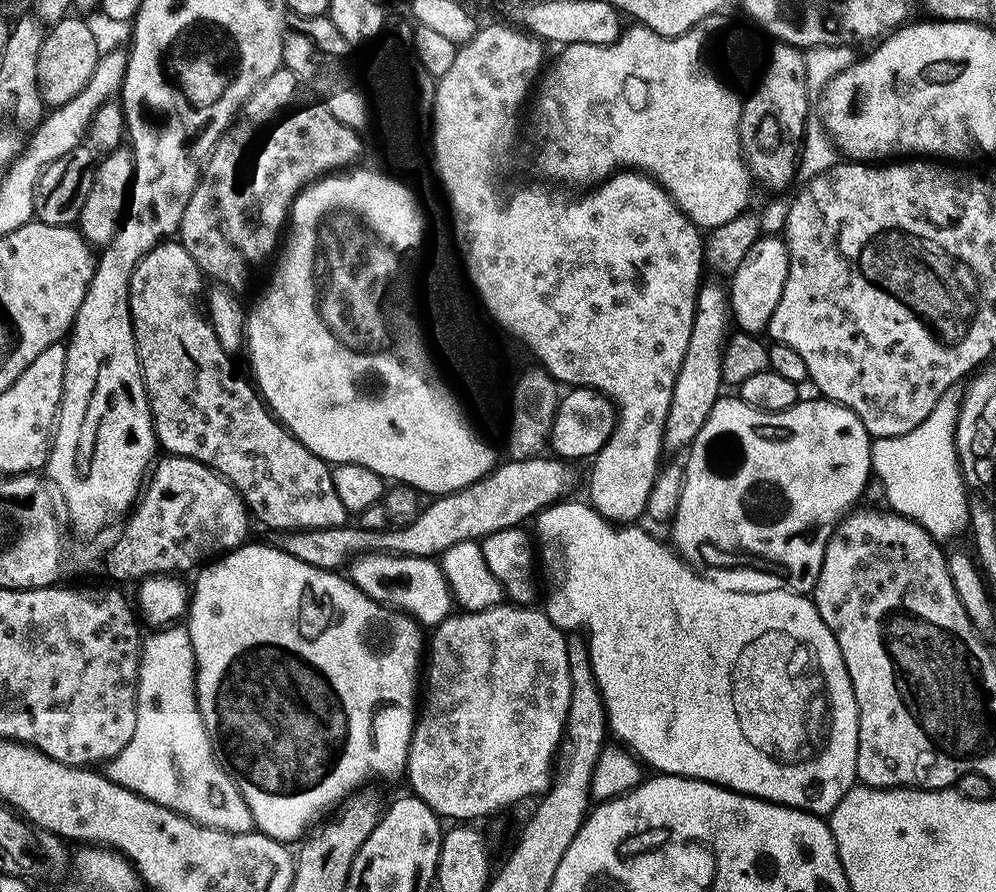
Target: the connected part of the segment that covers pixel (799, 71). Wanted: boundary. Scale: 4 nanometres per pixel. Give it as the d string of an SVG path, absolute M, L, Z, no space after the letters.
M779 42L771 45L768 65L756 84L756 89L743 97L740 106L740 149L744 165L755 183L772 192L783 193L783 188L797 179L800 148L804 143L804 128L809 120L810 97L806 84L805 53L799 48Z

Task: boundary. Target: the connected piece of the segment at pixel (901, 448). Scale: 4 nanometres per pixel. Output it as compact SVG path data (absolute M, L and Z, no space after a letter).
M951 384L942 394L942 398L938 398L934 410L926 414L926 422L914 426L910 434L876 438L872 441L872 471L875 479L880 479L880 484L884 487L884 496L888 499L887 507L899 516L905 516L925 528L937 542L952 540L963 528L965 531L969 527L966 480L963 480L965 477L962 475L960 457L956 455L956 422L961 399L961 385Z

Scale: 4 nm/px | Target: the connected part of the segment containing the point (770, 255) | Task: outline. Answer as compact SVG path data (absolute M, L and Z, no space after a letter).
M761 235L760 239L746 250L746 258L738 262L738 270L730 277L730 287L727 289L728 303L730 305L730 316L735 327L741 332L760 334L765 331L770 322L770 314L774 314L774 309L778 307L778 298L782 298L782 286L786 286L786 274L788 273L788 246L779 235Z

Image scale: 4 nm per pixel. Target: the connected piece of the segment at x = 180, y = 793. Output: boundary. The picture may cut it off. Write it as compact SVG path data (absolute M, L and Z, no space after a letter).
M164 626L143 637L140 649L140 676L136 679L134 738L130 738L130 742L120 751L119 756L107 761L106 775L115 784L121 784L131 792L137 792L139 796L166 806L172 812L182 814L194 822L205 824L207 828L217 828L223 832L253 831L250 810L228 776L227 767L218 759L217 749L212 747L212 739L209 738L200 717L196 701L194 650L187 631L183 627L176 627L180 626Z

